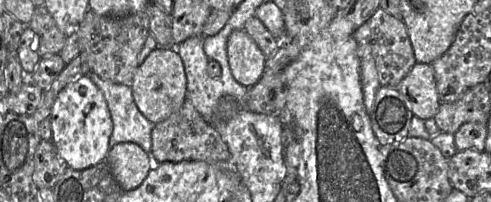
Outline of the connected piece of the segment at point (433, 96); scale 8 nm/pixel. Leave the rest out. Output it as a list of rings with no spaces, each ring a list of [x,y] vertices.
[[[417,62],[397,88],[415,116],[422,120],[435,116],[441,101],[430,64]]]

